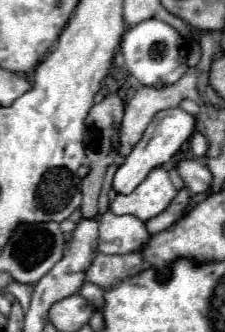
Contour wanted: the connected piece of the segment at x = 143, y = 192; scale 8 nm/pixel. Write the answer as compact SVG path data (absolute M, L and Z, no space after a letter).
M158 166L144 178L142 184L138 184L132 194L116 194L110 204L110 210L112 214L130 214L146 222L166 210L174 196L176 188L170 182L168 170L164 170L164 166Z

